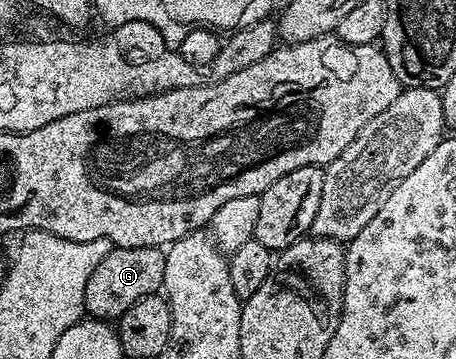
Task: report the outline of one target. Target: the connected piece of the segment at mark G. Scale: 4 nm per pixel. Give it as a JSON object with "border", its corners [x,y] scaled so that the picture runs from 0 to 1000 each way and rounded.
{"border":[[[289,688],[287,694],[243,691],[237,710],[202,755],[193,799],[184,799],[189,872],[206,889],[259,889],[289,844],[318,827],[336,827],[355,805],[364,708],[353,691]]]}

